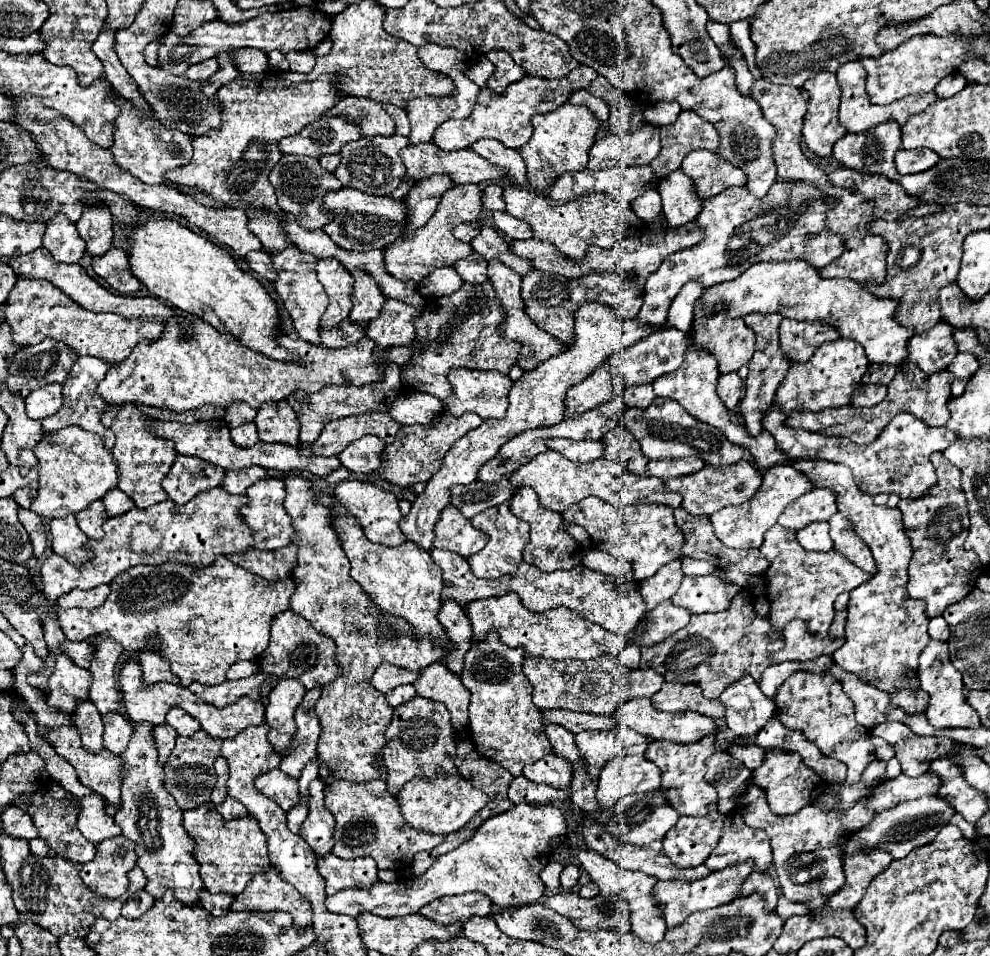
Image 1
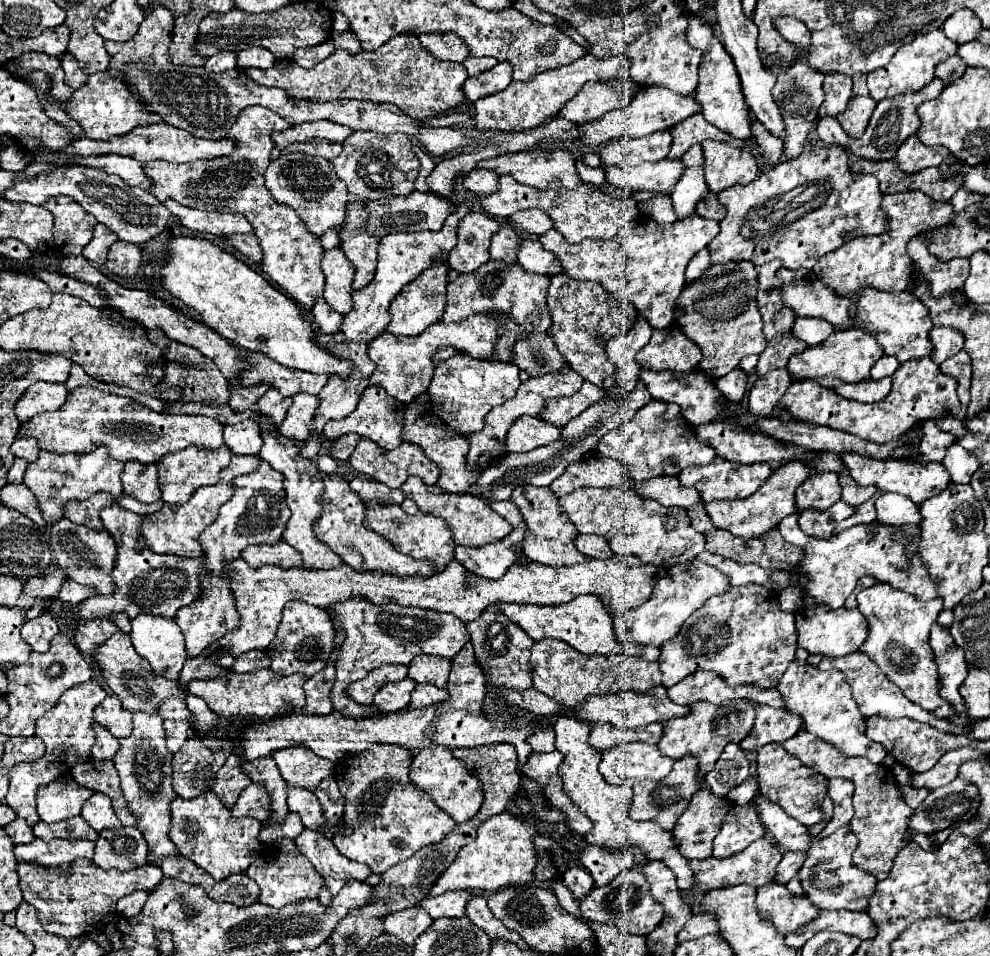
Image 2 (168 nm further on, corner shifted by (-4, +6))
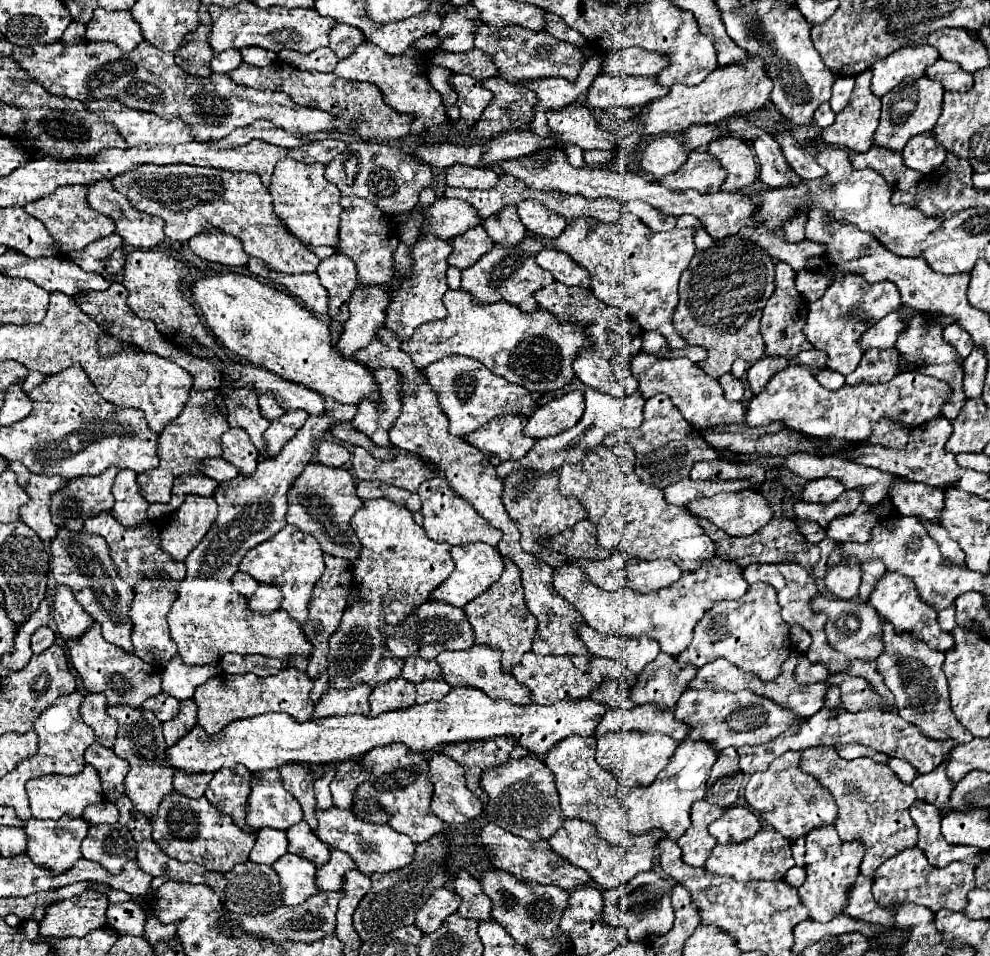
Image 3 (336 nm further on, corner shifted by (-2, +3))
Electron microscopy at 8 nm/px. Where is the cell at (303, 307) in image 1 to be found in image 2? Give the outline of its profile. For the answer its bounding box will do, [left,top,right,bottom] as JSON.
[144,107,324,313]

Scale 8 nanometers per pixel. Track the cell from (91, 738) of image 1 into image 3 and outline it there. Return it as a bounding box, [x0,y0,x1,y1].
[84,744,128,802]

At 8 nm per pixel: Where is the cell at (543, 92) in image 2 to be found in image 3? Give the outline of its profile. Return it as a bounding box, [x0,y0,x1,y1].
[604,48,668,76]

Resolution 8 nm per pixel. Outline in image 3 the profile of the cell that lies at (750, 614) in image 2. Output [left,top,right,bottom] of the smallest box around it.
[676,582,790,682]

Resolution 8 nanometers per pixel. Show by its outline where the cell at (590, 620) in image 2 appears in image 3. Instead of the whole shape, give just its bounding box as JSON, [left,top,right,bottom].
[578,624,660,676]

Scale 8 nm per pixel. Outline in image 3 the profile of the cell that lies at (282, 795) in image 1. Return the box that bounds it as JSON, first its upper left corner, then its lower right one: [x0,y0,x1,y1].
[316,808,414,876]

